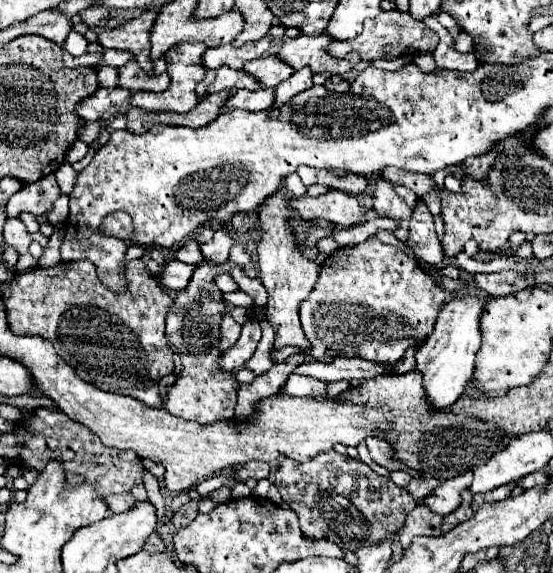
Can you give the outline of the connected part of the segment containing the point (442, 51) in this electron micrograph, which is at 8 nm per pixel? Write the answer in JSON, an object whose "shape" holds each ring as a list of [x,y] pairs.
{"shape":[[[440,39],[438,47],[432,51],[432,57],[436,61],[436,71],[446,69],[476,69],[478,59],[474,53],[458,53],[452,47],[452,39]]]}

